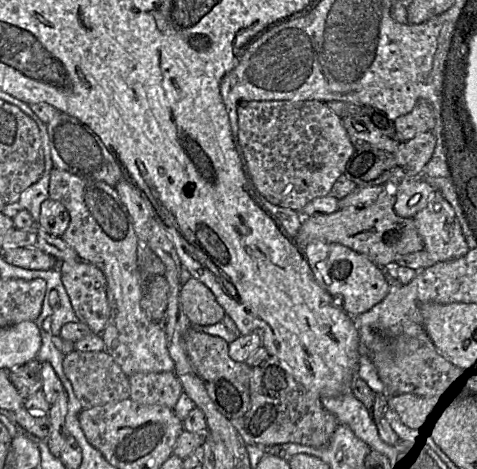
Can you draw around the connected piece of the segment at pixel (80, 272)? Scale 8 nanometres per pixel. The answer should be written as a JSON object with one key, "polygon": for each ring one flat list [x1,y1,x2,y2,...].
{"polygon":[[84,260,59,262,58,269,79,322,101,334,110,316,105,275]]}

